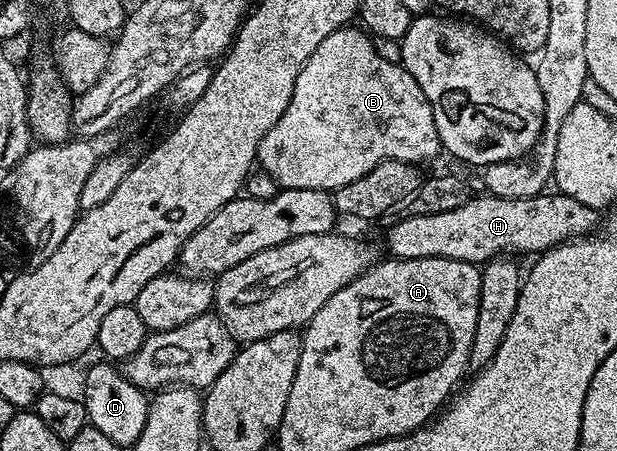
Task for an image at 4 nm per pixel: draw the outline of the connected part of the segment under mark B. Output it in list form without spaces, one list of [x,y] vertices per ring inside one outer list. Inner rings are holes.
[[[349,25],[339,27],[334,33],[330,33],[330,37],[326,37],[326,41],[322,41],[322,45],[318,45],[314,53],[310,53],[310,61],[306,61],[306,65],[302,65],[302,73],[298,73],[298,81],[294,85],[290,105],[286,105],[286,113],[282,113],[282,117],[278,117],[278,121],[268,130],[266,137],[262,137],[260,147],[256,151],[256,158],[262,171],[268,174],[280,189],[318,189],[331,193],[342,185],[350,185],[350,181],[358,181],[358,177],[370,173],[387,159],[425,165],[424,163],[430,162],[436,154],[441,154],[441,151],[438,129],[434,125],[434,109],[430,101],[426,101],[426,93],[422,93],[418,81],[414,81],[414,77],[403,65],[386,61],[386,57],[379,55],[376,52],[375,42],[367,31],[359,26]]]

